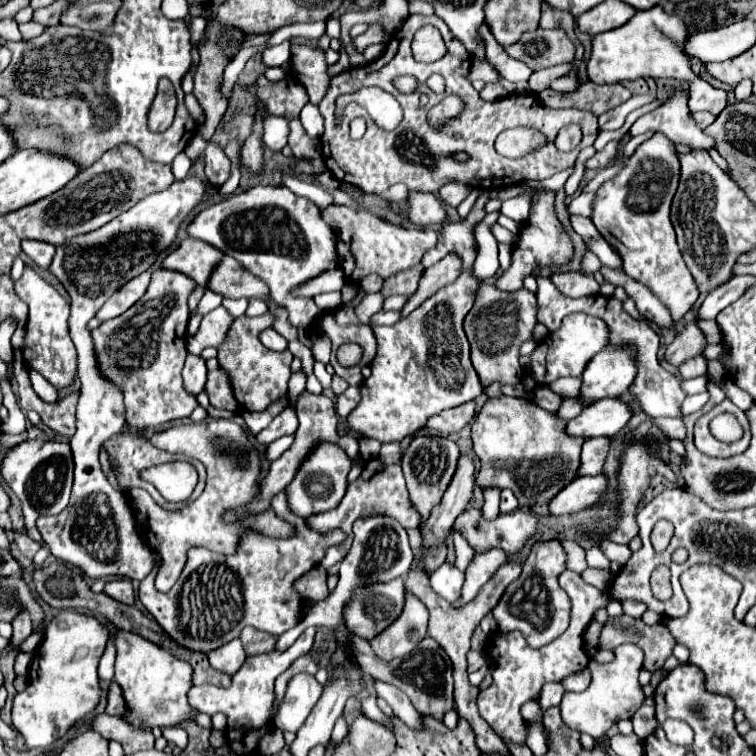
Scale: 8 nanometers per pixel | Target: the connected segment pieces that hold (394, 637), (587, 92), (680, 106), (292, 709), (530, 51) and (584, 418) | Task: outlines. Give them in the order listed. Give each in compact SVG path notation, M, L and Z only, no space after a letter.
M406 593L406 607L402 615L370 641L372 651L384 661L404 657L426 637L426 625L428 609L412 593Z
M592 81L580 85L572 93L560 93L560 91L552 91L552 89L546 89L546 91L538 93L538 99L542 101L542 105L574 107L574 109L590 111L594 115L602 115L602 113L614 109L616 105L628 101L630 97L632 97L630 89L620 85L620 83L596 85Z
M672 89L670 99L662 107L642 115L632 125L630 135L634 137L652 129L652 131L664 133L672 143L686 145L694 151L716 149L716 141L692 121L692 115L686 103L688 103L688 95L682 89Z
M298 673L288 681L286 693L280 701L278 713L274 717L274 727L280 731L298 731L306 717L316 705L322 693L322 685L310 673Z
M536 29L534 33L524 33L524 37L506 47L508 55L526 63L532 71L540 71L540 69L546 69L546 67L552 67L552 65L558 65L558 63L570 63L574 59L574 53L576 53L576 45L572 43L570 37L566 37L564 29Z
M600 399L574 417L566 431L576 437L614 437L632 419L632 405L622 399Z

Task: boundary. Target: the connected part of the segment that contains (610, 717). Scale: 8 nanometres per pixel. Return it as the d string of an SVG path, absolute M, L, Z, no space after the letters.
M624 643L618 645L612 653L614 659L610 663L598 663L596 659L592 659L588 663L588 669L592 673L590 687L582 693L564 693L560 703L564 723L580 733L589 734L594 739L604 736L620 717L630 719L636 713L636 709L644 703L644 693L638 683L638 673L644 661L642 649L638 645Z

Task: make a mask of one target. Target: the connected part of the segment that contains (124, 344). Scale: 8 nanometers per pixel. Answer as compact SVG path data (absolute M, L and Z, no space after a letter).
M156 269L148 293L136 305L92 331L100 369L104 375L112 375L112 381L124 389L126 421L132 427L190 417L198 407L196 397L184 389L182 381L186 359L184 337L190 319L188 297L194 289L196 283L188 275L170 269Z

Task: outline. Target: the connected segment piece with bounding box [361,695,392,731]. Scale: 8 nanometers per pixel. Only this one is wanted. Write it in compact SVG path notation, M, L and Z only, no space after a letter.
M370 695L361 702L363 713L370 719L375 720L383 725L385 725L390 731L391 726L388 717L381 712L377 706L377 697Z

